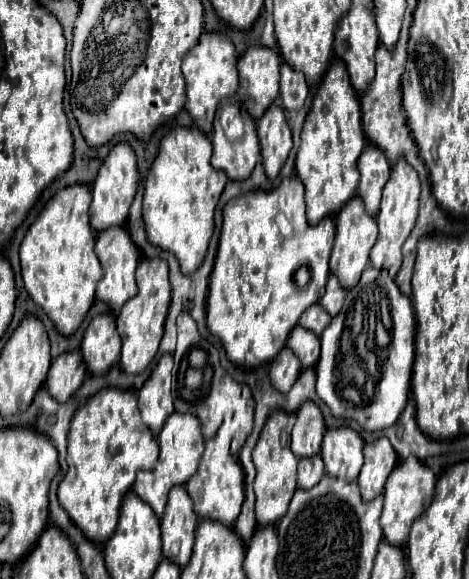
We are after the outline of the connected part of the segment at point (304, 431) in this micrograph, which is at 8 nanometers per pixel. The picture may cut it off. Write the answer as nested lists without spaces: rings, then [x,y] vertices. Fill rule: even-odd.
[[[307,400],[297,410],[297,422],[291,432],[291,450],[297,458],[319,454],[321,440],[325,434],[325,420],[315,402]]]

